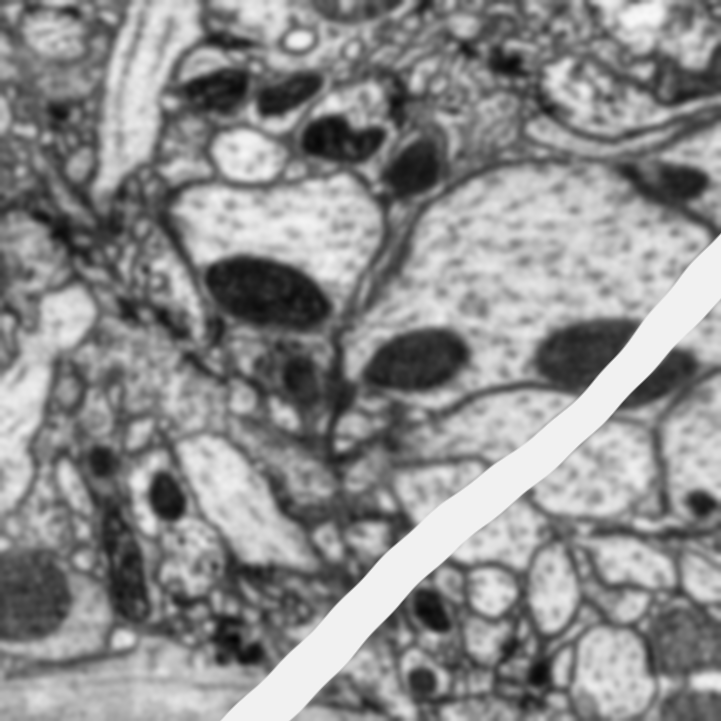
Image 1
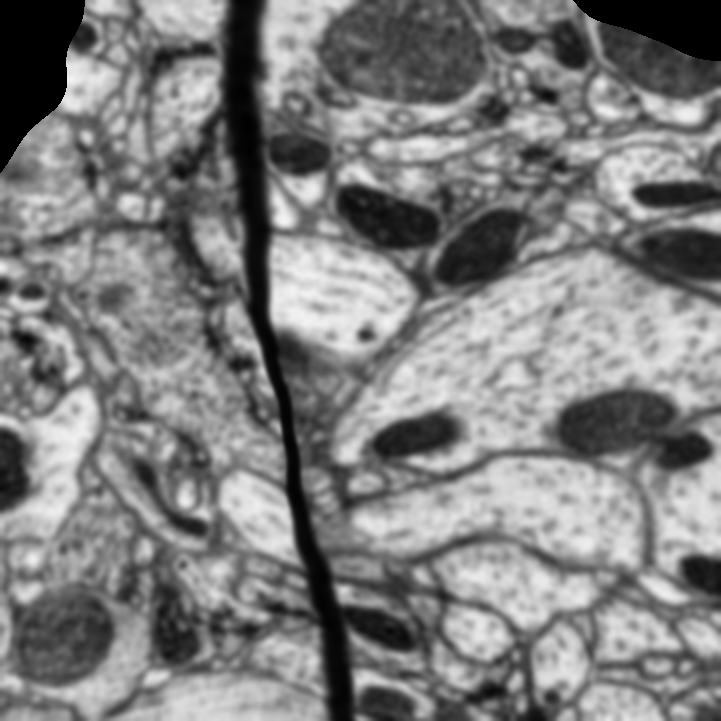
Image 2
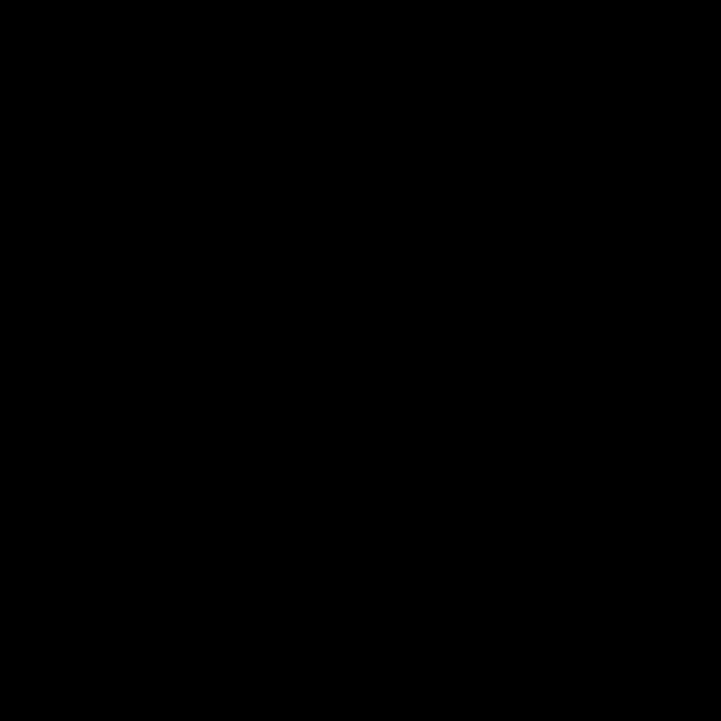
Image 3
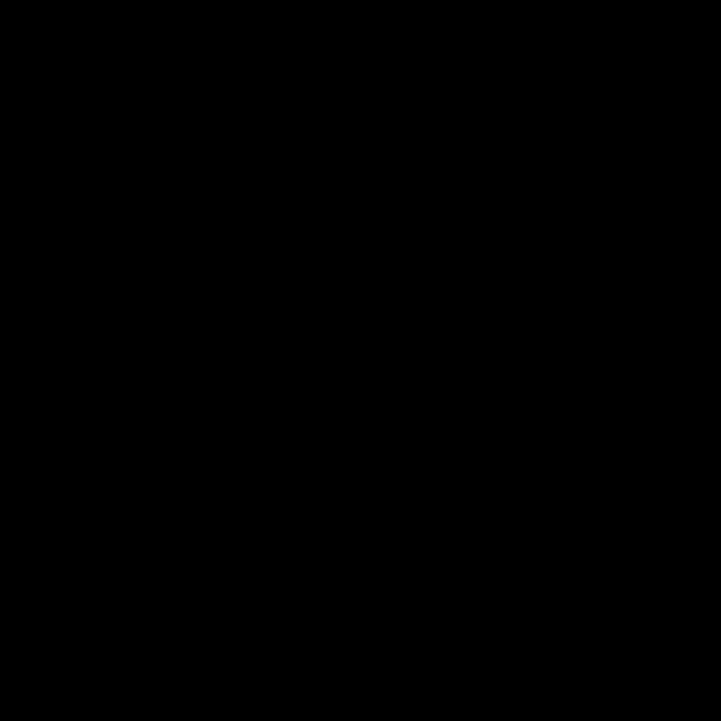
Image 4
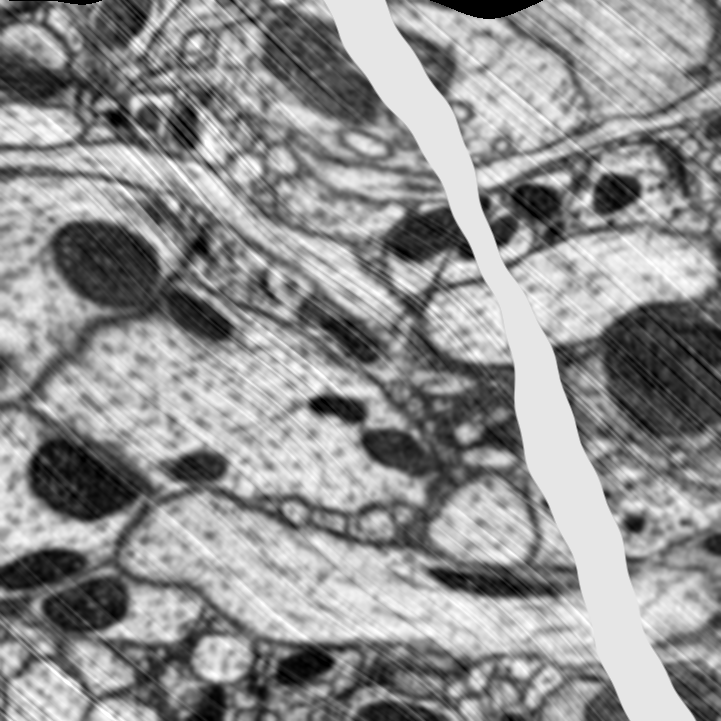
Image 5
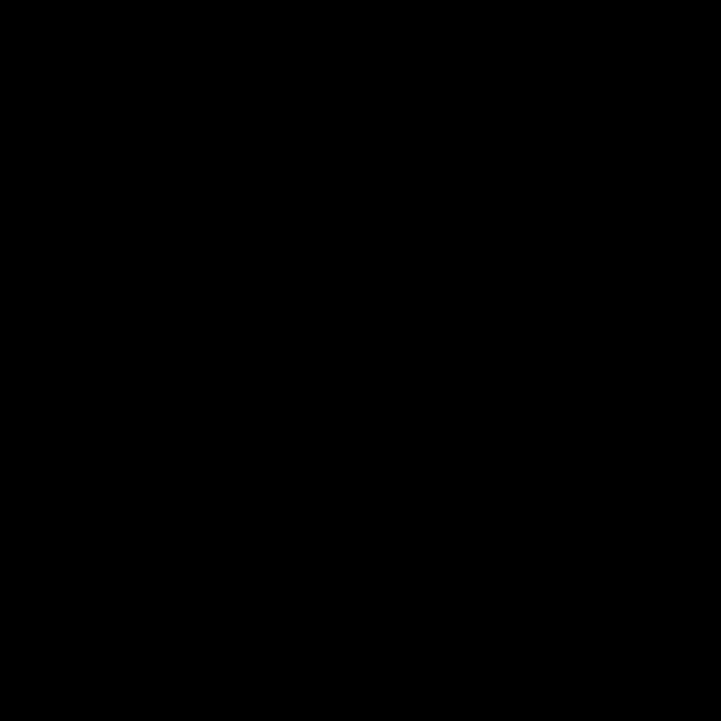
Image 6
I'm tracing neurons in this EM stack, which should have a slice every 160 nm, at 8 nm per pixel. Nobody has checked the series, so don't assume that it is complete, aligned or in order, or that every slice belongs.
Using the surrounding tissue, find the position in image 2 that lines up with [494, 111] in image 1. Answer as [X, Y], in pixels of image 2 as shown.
[558, 206]

